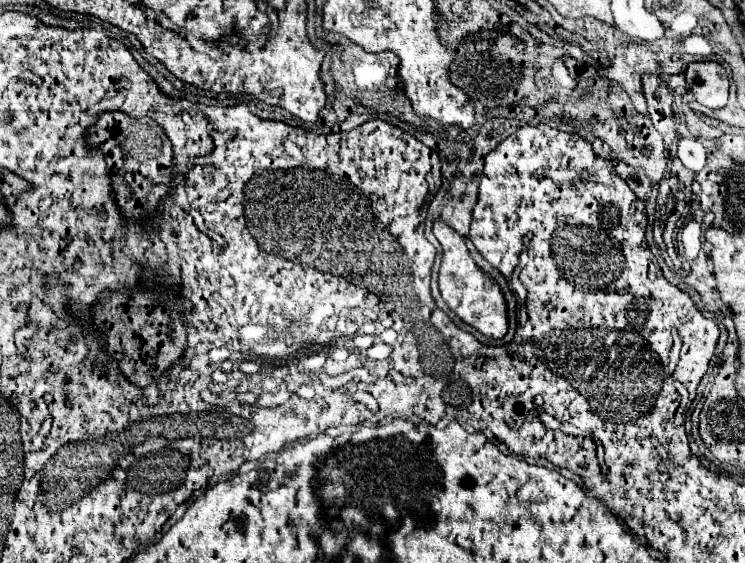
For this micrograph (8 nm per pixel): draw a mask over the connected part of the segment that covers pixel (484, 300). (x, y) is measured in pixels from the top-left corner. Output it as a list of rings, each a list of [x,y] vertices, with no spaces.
[[[440,220],[434,222],[434,236],[438,238],[444,250],[440,274],[438,274],[438,286],[444,302],[462,322],[480,330],[486,338],[502,338],[508,330],[508,314],[506,314],[506,302],[500,288],[474,264],[464,244],[464,238],[456,234],[448,224]]]

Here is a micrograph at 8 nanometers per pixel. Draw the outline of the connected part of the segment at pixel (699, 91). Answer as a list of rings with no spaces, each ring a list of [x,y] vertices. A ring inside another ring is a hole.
[[[700,60],[688,64],[686,84],[694,98],[708,108],[724,108],[728,104],[728,74],[722,64],[714,60]]]

